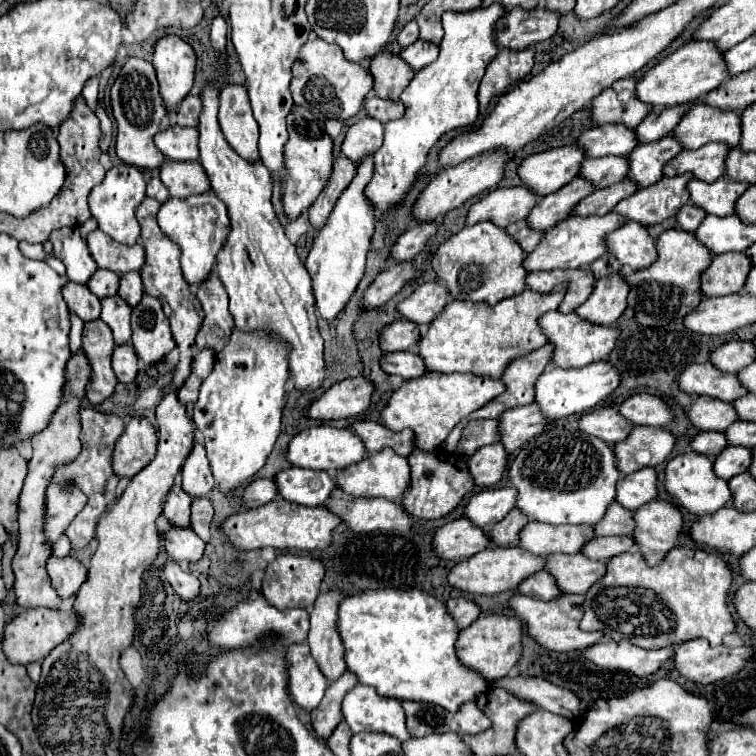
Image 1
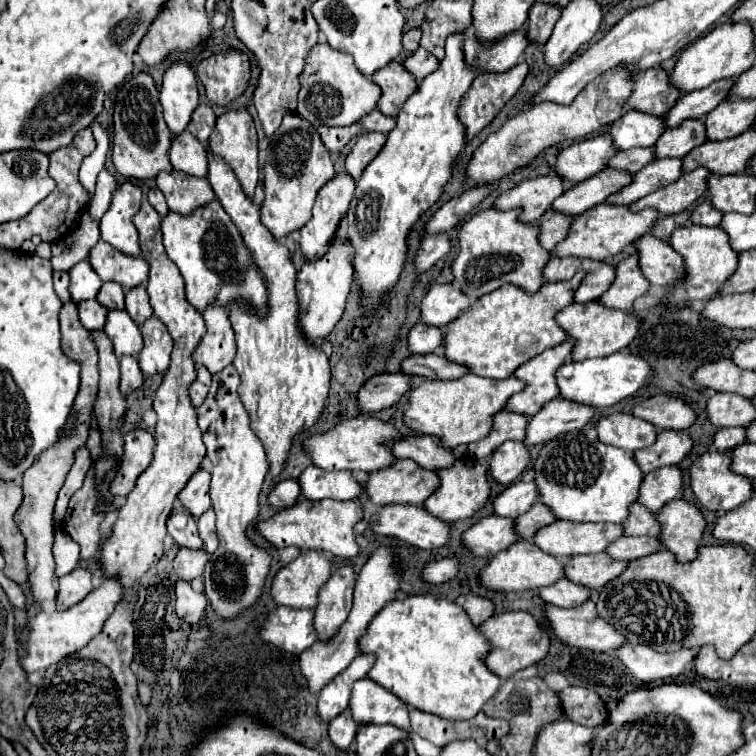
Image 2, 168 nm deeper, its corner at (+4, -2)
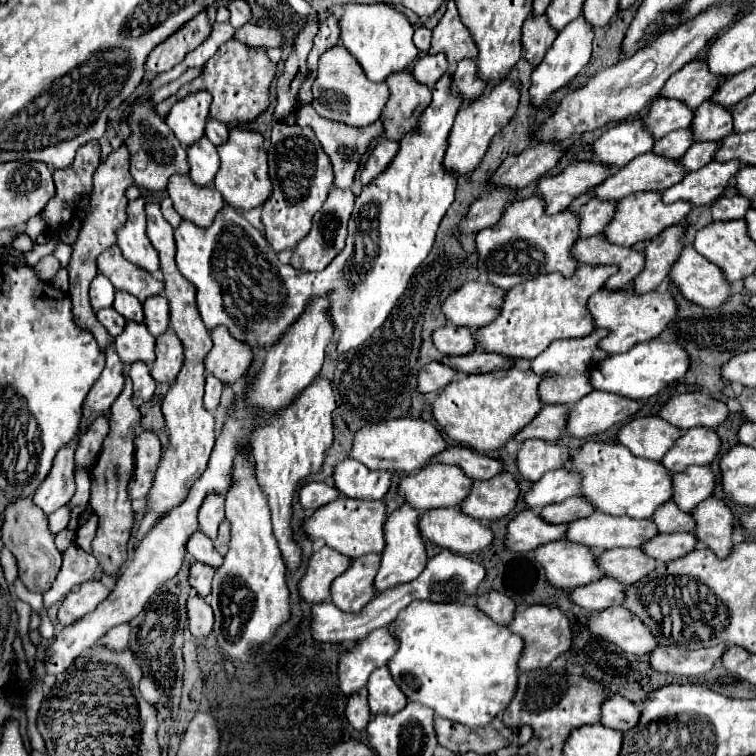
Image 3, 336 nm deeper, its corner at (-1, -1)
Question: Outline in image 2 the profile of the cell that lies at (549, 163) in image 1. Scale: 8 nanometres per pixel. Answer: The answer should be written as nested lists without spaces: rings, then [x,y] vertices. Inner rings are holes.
[[[600,134],[562,150],[552,172],[556,172],[558,176],[564,176],[566,182],[578,184],[594,176],[596,172],[604,170],[608,166],[608,160],[616,154],[618,150],[612,138],[608,134]]]

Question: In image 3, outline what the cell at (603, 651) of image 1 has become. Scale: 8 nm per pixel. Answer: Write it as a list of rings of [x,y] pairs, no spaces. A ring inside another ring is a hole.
[[[723,645],[705,647],[697,651],[689,649],[677,649],[677,647],[657,647],[653,653],[649,653],[649,665],[657,673],[671,673],[671,675],[703,675],[707,673],[713,663],[721,657],[725,651]]]

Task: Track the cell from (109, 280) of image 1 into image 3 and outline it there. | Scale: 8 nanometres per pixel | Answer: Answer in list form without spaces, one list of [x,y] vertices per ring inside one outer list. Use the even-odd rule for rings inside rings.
[[[117,291],[113,309],[117,309],[117,313],[121,313],[125,319],[143,321],[143,305],[139,299],[133,299],[133,295],[125,295],[125,293]]]

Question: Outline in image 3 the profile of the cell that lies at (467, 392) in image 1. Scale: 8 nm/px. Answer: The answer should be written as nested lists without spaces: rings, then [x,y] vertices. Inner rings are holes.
[[[501,369],[483,375],[461,373],[445,391],[437,393],[431,403],[431,413],[437,425],[453,441],[471,447],[475,451],[495,451],[503,447],[521,427],[525,427],[533,415],[543,407],[537,395],[539,377],[531,369]]]

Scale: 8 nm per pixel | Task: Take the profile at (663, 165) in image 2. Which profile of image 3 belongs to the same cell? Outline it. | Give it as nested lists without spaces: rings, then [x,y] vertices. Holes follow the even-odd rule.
[[[711,141],[693,143],[693,147],[689,147],[689,151],[685,151],[685,155],[681,157],[681,163],[687,173],[697,171],[713,159],[715,151],[717,151],[717,143],[711,143]]]

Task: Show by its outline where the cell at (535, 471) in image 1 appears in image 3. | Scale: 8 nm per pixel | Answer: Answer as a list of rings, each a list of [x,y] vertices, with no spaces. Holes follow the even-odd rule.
[[[587,441],[579,451],[573,453],[571,467],[581,475],[581,497],[585,497],[595,511],[629,517],[631,519],[649,519],[653,511],[671,499],[671,473],[657,461],[635,457],[627,447],[617,443]]]

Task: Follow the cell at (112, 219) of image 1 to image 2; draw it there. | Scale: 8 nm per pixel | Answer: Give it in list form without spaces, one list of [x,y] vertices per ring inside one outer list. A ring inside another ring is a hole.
[[[124,182],[112,198],[108,212],[100,220],[102,238],[116,250],[128,256],[140,256],[138,232],[132,224],[134,214],[140,210],[142,190],[134,182]]]

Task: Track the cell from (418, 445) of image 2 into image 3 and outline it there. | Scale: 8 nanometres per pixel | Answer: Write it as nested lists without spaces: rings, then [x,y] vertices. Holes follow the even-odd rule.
[[[449,445],[445,447],[443,455],[437,457],[437,461],[447,465],[457,465],[471,479],[491,479],[503,471],[503,465],[497,459],[481,455],[469,447]]]

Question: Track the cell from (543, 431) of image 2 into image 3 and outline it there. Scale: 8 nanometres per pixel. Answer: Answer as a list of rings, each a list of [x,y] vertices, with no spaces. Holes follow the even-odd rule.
[[[591,391],[581,397],[577,405],[567,409],[567,419],[563,433],[571,437],[589,437],[595,433],[605,433],[613,425],[621,425],[627,417],[639,411],[641,403],[625,399],[615,393]]]

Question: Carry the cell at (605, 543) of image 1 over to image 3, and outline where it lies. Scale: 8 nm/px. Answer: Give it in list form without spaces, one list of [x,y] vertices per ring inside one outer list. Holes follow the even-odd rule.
[[[673,533],[673,535],[655,535],[649,543],[641,545],[649,557],[657,561],[673,561],[685,553],[689,553],[697,545],[695,535],[691,533]]]

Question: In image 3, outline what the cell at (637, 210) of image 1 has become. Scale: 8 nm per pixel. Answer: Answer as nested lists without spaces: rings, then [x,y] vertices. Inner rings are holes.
[[[711,161],[705,167],[701,167],[695,173],[687,173],[681,183],[675,183],[673,187],[665,189],[663,203],[675,203],[675,201],[689,201],[693,205],[709,205],[713,203],[723,189],[727,187],[729,179],[737,173],[741,165],[737,161]]]

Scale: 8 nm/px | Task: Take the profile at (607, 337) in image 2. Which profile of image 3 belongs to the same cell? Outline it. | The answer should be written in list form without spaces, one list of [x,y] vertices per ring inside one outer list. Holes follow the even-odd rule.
[[[631,289],[597,291],[595,295],[589,297],[587,309],[593,315],[595,327],[609,331],[609,335],[605,339],[601,339],[601,343],[599,343],[599,349],[607,351],[609,355],[611,353],[627,353],[633,345],[637,345],[641,341],[655,339],[677,313],[677,305],[675,305],[673,295],[669,291],[635,295]]]

